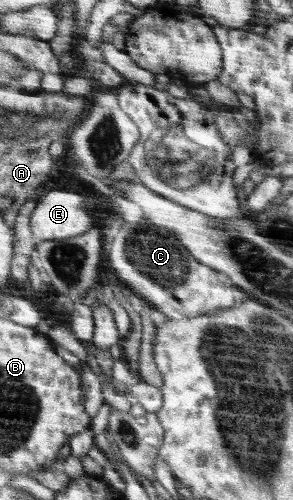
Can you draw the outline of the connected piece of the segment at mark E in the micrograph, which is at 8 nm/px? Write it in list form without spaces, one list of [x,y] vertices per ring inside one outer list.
[[[51,190],[39,198],[31,224],[36,240],[41,243],[78,236],[92,227],[92,218],[80,194]]]

